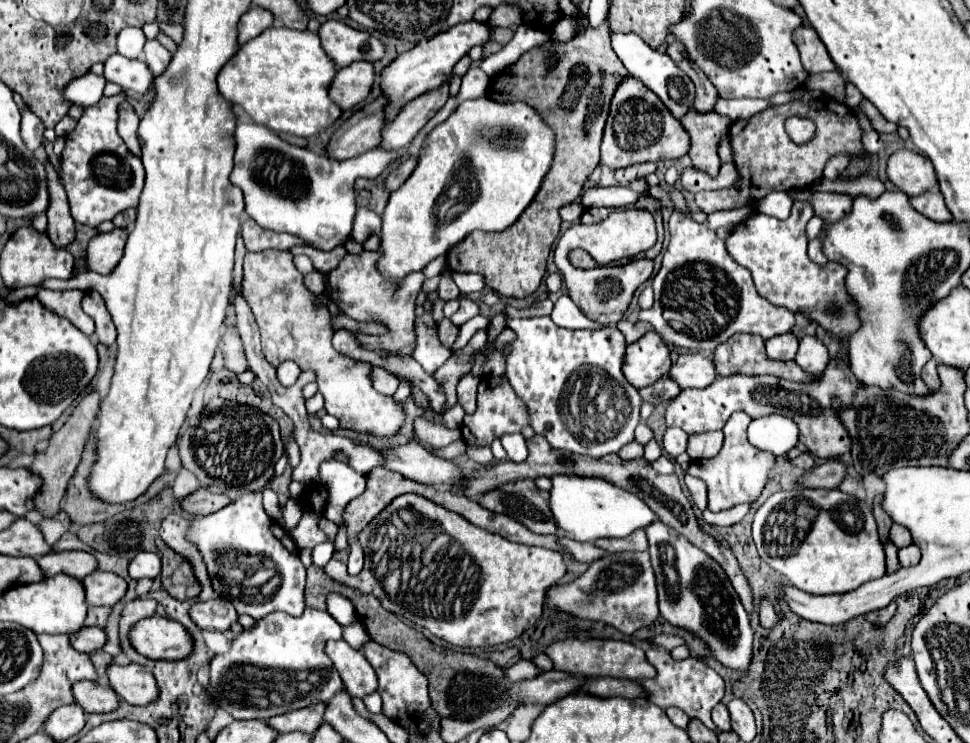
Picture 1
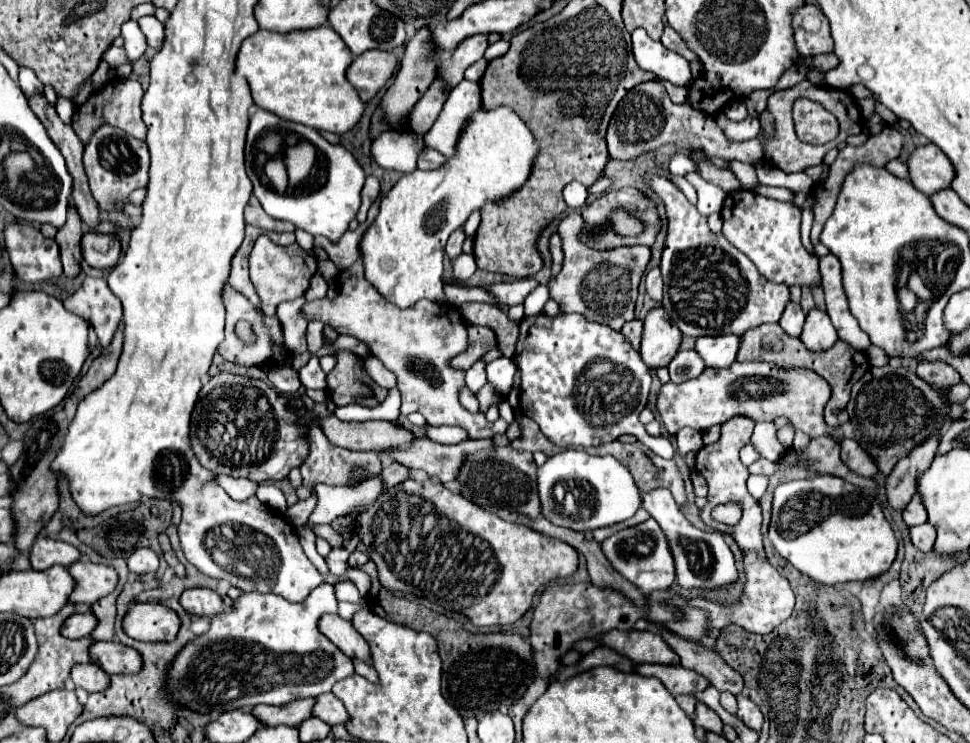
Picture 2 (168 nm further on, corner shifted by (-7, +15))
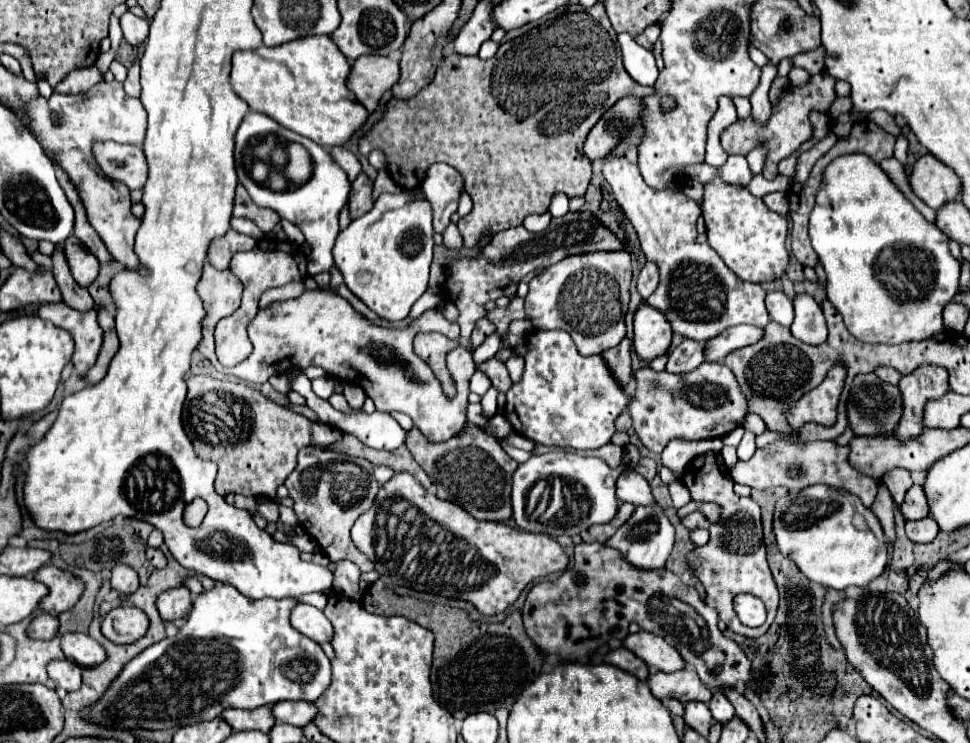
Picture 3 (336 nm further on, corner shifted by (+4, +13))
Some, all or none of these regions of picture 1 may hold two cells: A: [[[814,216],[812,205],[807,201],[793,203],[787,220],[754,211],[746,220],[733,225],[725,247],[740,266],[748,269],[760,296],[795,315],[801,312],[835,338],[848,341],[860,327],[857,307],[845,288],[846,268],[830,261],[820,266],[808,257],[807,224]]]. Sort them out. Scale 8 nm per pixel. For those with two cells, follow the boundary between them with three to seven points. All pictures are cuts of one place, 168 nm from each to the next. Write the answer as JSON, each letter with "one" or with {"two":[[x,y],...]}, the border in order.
{"A":"one"}

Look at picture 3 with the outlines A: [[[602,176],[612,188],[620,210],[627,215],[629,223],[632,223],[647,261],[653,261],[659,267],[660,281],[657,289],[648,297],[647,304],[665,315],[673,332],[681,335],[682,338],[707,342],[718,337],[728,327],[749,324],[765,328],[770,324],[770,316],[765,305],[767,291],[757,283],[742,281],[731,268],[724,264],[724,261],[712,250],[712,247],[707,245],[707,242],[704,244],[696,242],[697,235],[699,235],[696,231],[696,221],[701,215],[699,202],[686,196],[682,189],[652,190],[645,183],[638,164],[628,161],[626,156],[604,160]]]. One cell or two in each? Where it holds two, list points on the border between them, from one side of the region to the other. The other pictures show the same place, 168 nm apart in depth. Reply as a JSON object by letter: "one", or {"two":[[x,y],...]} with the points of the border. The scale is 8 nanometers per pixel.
{"A":"one"}

